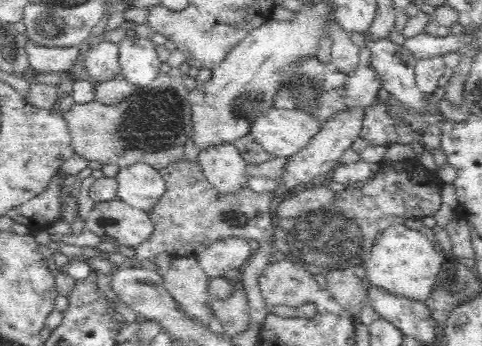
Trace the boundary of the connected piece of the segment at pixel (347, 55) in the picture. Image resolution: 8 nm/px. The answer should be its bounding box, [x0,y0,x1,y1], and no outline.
[329,23,358,72]

